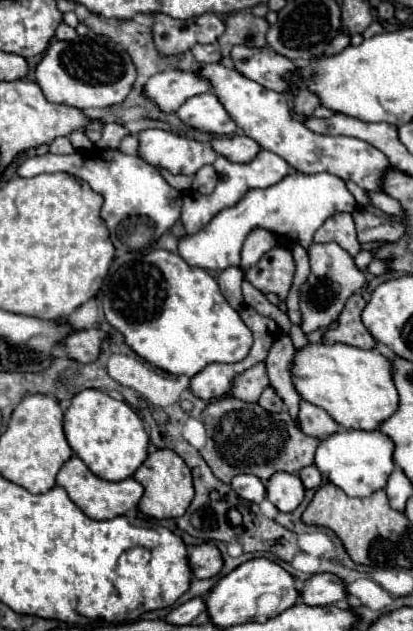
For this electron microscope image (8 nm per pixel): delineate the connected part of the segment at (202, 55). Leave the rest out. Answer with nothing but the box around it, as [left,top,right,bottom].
[191,43,221,63]

